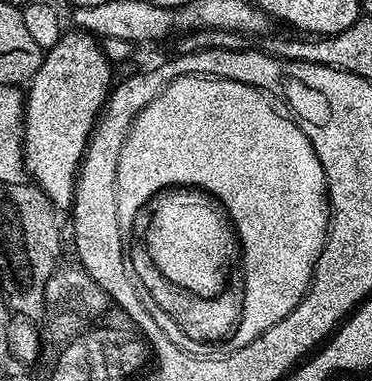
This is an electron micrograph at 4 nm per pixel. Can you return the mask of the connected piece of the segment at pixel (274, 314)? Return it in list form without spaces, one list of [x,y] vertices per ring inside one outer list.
[[[200,76],[177,78],[159,97],[151,100],[143,112],[139,112],[119,152],[117,199],[122,234],[134,233],[137,213],[152,194],[182,186],[202,186],[210,190],[222,202],[224,213],[231,219],[241,243],[245,295],[235,332],[229,335],[227,344],[219,345],[214,351],[219,356],[251,344],[251,340],[263,336],[267,328],[279,324],[279,320],[295,309],[309,289],[313,267],[317,265],[329,233],[331,211],[323,164],[319,164],[311,140],[307,140],[296,121],[288,113],[280,114],[265,97],[256,86],[235,80]]]

